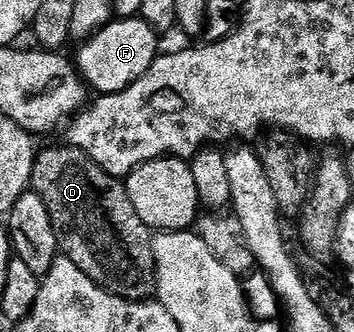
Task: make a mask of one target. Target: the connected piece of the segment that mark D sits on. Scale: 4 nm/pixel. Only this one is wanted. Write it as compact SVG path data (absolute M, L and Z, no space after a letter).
M71 145L63 146L48 147L45 151L43 148L37 154L34 161L34 169L32 170L32 182L30 184L31 190L35 191L38 197L42 197L42 201L46 203L46 209L50 213L50 221L54 225L56 241L63 258L74 261L74 265L78 265L78 269L82 269L82 273L86 273L86 277L90 277L90 281L94 281L99 287L105 287L107 291L111 291L114 295L121 295L123 299L135 299L137 301L151 300L156 290L156 262L154 261L154 253L152 252L154 235L142 221L142 217L138 217L138 213L134 213L134 205L130 205L127 186L110 173L103 171L94 161L90 161L90 157L86 157L86 153L82 153L78 148Z

